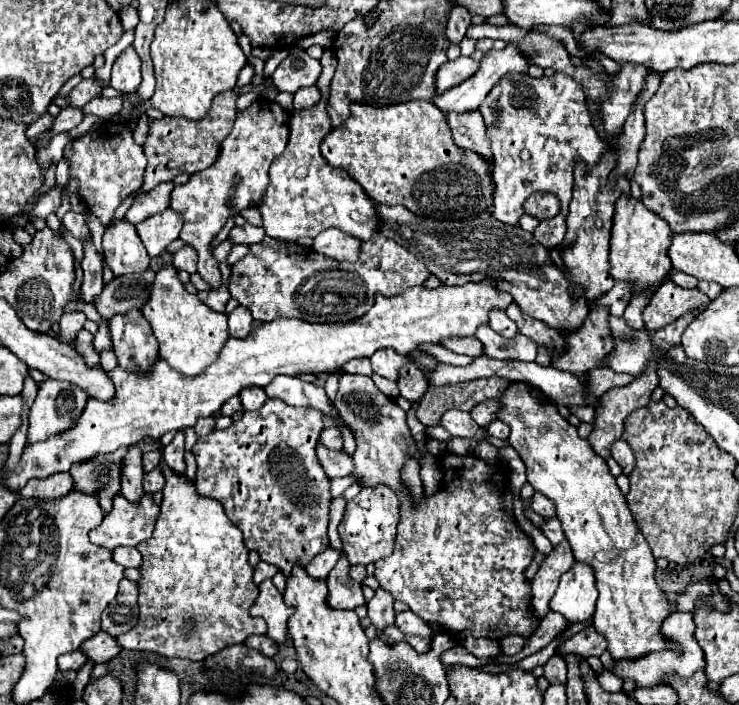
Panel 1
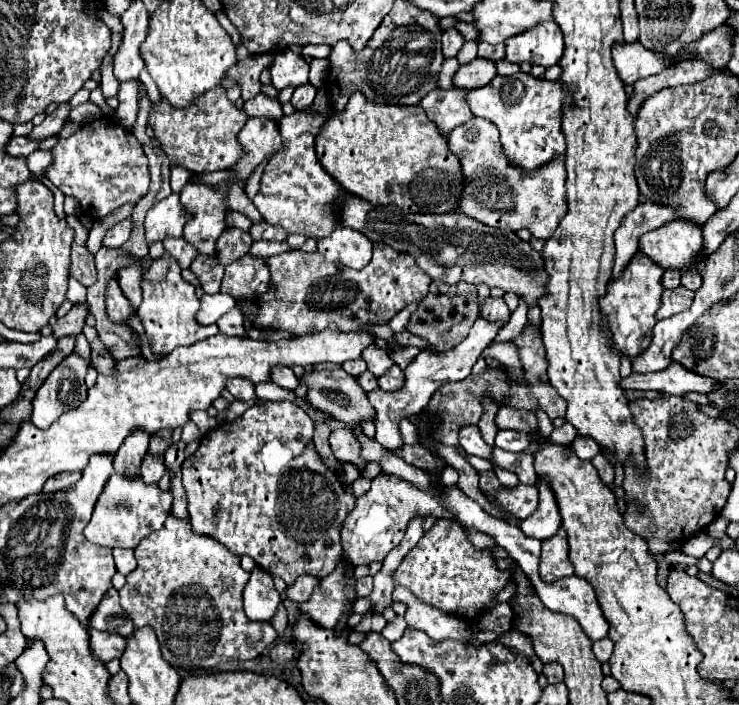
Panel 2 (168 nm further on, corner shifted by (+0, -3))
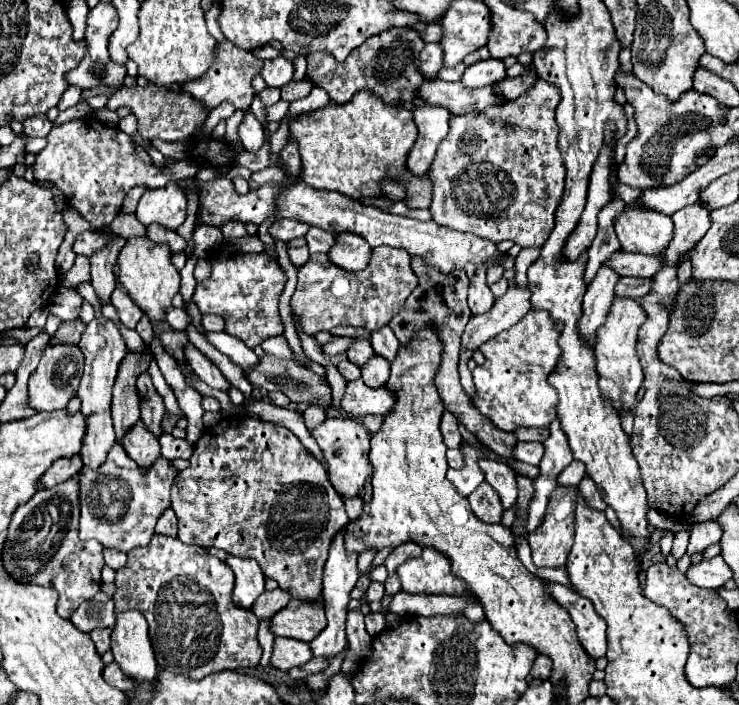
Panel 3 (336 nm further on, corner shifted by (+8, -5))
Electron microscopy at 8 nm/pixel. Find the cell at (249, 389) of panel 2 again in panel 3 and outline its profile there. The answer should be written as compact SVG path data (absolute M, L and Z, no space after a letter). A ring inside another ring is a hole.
M186 343L182 347L182 351L184 351L184 357L186 357L190 369L198 375L198 379L202 379L204 383L208 383L210 387L228 391L230 383L226 381L226 377L220 373L220 369L206 355L202 355L192 343Z

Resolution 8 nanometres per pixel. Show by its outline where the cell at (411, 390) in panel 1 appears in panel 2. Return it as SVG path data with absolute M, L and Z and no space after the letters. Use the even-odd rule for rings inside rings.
M394 365L388 373L384 373L382 377L378 377L378 383L380 383L380 389L384 389L384 391L400 389L404 385L404 371Z

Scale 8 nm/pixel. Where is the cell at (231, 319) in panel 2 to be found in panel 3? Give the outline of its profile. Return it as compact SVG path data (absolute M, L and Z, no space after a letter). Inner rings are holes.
M202 315L200 325L204 331L224 331L224 319L220 319L220 315Z

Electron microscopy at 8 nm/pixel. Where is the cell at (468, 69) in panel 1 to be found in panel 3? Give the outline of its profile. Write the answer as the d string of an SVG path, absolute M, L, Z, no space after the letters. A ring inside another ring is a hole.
M486 59L486 61L478 61L474 65L470 65L462 77L462 83L466 87L486 87L486 85L494 85L500 79L506 77L506 67L500 59Z

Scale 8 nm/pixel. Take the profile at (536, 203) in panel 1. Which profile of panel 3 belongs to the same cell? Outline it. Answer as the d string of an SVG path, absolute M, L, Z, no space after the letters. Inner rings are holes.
M544 79L524 91L518 99L506 101L488 111L458 115L450 119L450 131L440 143L434 163L428 171L432 179L432 217L436 223L452 227L456 231L470 231L492 243L512 241L520 247L542 247L554 229L554 213L564 193L566 167L558 149L560 127L556 123L554 111L560 103L560 91ZM508 121L520 121L520 127L510 127Z

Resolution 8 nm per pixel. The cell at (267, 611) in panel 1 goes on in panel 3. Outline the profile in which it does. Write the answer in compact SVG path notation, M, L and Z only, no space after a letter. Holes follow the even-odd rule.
M228 555L228 559L224 563L232 569L232 573L236 577L232 601L242 609L250 609L252 603L258 599L258 595L264 593L262 569L258 567L258 563L254 559L246 559L246 557Z

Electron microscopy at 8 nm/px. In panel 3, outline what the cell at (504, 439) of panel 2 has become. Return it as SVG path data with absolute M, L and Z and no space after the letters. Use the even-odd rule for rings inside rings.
M518 443L518 447L514 449L514 457L524 461L524 463L530 463L530 465L540 465L540 459L542 459L542 453L544 453L544 445L542 443Z

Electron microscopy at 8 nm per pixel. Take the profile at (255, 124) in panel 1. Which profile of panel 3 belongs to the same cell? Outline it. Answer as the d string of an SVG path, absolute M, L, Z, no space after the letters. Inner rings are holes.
M250 109L244 111L244 119L240 123L240 141L244 143L246 150L251 152L257 152L264 143L264 129L262 129L262 123L254 117L254 113Z

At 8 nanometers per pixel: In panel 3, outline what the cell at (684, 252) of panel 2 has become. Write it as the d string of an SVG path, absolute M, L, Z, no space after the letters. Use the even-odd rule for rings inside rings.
M640 199L628 203L624 211L614 219L614 231L620 239L622 251L660 255L672 239L674 223L670 217L658 211L642 207Z

